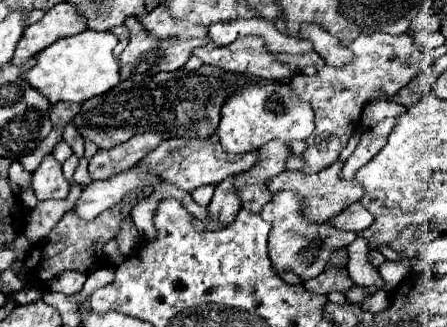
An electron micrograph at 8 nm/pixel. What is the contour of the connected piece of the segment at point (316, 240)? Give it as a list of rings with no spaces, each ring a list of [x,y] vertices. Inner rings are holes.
[[[292,191],[276,193],[276,197],[272,197],[268,205],[264,205],[260,215],[264,221],[272,225],[268,235],[268,255],[272,265],[278,271],[298,275],[302,281],[308,281],[320,275],[324,265],[330,261],[332,251],[348,247],[356,239],[356,233],[338,231],[328,223],[322,223],[322,225],[308,223],[300,211],[300,199],[296,199]]]

